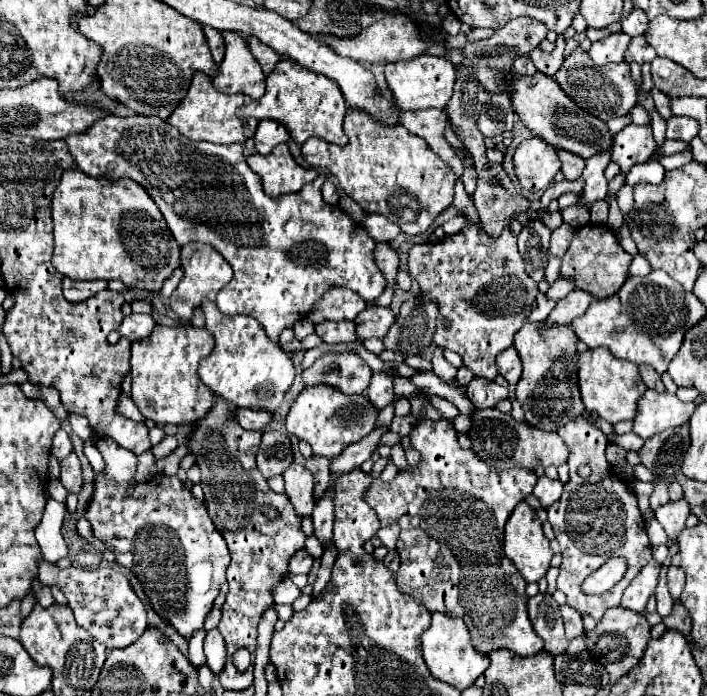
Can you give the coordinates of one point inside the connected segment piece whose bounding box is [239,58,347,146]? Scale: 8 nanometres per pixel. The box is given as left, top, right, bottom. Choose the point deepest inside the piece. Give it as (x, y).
(308, 104)

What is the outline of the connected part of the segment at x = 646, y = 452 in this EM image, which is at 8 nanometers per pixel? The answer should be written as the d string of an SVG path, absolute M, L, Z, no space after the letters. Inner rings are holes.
M683 424L677 428L667 428L665 432L647 438L643 448L639 450L639 456L641 456L641 462L657 478L673 476L681 468L683 456L687 454L689 444L691 444L689 424Z

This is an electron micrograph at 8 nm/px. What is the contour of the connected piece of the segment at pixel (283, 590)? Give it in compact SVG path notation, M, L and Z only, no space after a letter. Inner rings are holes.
M291 578L281 580L281 584L277 584L273 588L273 598L275 604L293 604L293 600L301 594L301 590L291 582Z

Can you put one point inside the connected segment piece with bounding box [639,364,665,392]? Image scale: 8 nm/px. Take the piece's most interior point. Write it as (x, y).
(650, 377)

